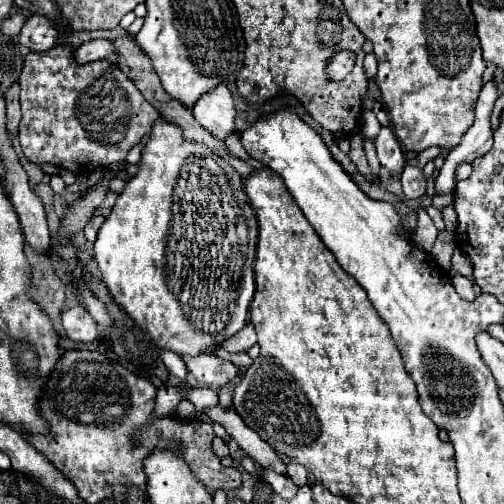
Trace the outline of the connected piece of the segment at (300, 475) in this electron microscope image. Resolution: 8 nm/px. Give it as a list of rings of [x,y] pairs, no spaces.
[[[281,456],[281,458],[283,458],[283,462],[287,464],[287,468],[289,468],[289,476],[291,476],[291,480],[293,480],[297,486],[309,484],[309,476],[305,474],[305,470],[303,470],[299,464],[289,462],[289,458],[285,458],[285,456]]]

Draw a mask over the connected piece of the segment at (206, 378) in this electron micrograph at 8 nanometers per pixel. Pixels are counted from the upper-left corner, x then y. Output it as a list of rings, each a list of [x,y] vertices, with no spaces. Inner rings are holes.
[[[203,354],[197,358],[183,358],[187,364],[187,370],[205,386],[219,390],[221,386],[235,384],[243,378],[243,368],[229,360],[221,360],[211,354]]]

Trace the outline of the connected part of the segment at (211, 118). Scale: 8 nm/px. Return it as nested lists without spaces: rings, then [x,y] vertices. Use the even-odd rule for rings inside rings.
[[[225,84],[209,92],[209,96],[201,96],[201,100],[193,106],[195,120],[219,140],[225,140],[231,132],[235,132],[235,114],[235,102]]]

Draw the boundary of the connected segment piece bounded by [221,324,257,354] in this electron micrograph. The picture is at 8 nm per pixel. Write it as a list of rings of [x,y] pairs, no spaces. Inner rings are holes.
[[[245,324],[245,328],[241,332],[237,332],[237,336],[227,338],[221,346],[227,352],[231,352],[231,354],[239,354],[239,352],[247,352],[255,342],[257,342],[257,338],[255,338],[253,326],[251,324]]]

